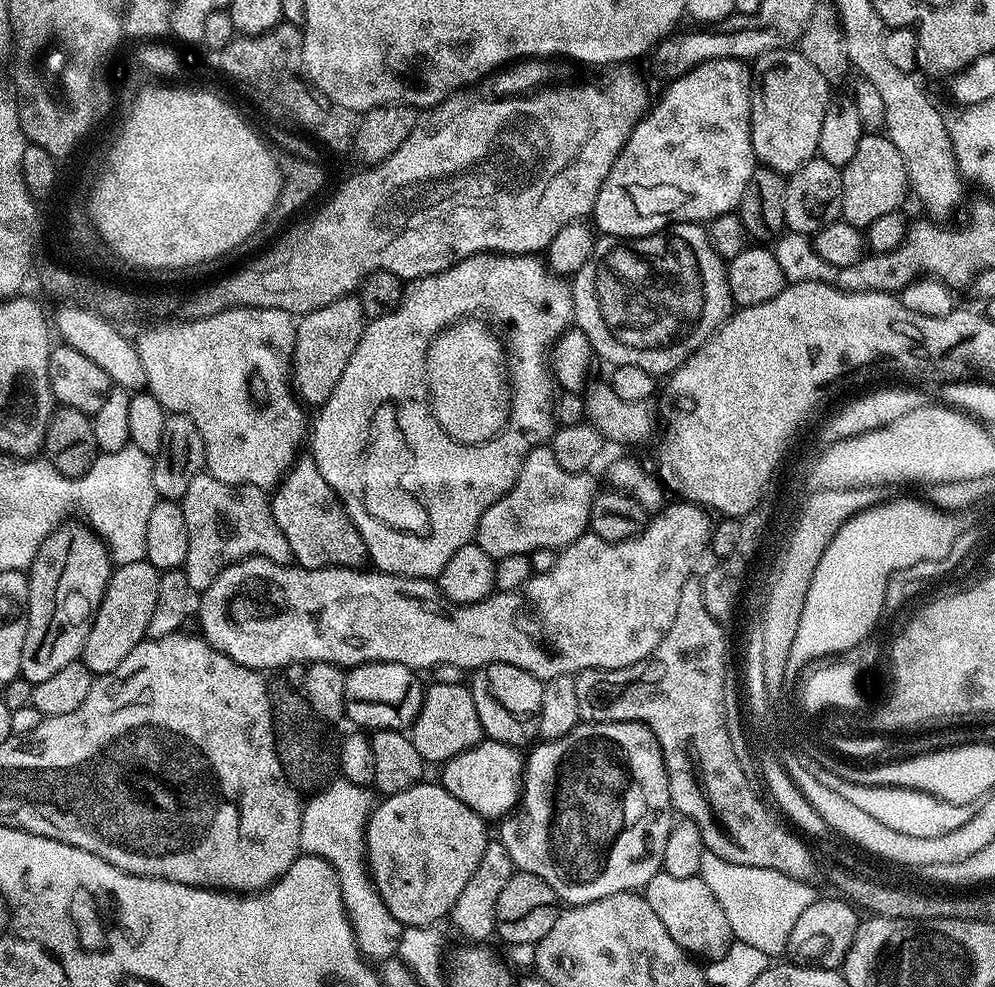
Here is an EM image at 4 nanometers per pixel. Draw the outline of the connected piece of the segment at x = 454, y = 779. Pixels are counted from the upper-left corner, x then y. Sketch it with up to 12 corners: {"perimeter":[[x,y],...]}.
{"perimeter":[[483,739],[438,783],[485,821],[516,807],[525,757]]}

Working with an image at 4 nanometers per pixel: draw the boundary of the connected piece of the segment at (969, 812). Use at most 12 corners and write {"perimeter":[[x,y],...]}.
{"perimeter":[[852,786],[849,803],[913,839],[960,832],[978,814],[928,792]]}

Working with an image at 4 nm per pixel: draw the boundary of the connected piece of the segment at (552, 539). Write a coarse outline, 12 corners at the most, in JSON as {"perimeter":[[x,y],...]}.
{"perimeter":[[532,448],[480,516],[494,558],[567,548],[589,531],[591,471]]}

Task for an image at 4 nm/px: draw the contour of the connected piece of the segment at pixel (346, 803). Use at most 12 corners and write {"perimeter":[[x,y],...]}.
{"perimeter":[[367,787],[307,797],[300,847],[338,874],[361,956],[393,959],[405,930],[366,865]]}

